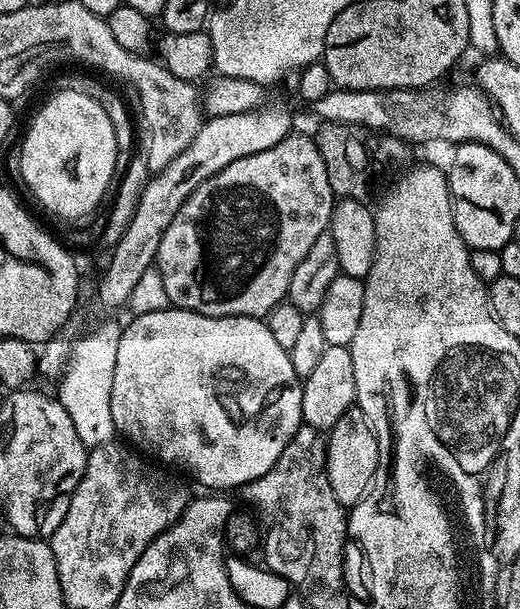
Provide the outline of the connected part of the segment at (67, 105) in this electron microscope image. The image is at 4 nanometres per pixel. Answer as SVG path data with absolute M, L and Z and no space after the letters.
M84 89L78 91L57 91L41 108L37 111L37 116L33 119L33 124L29 127L29 132L25 135L25 140L21 143L21 152L19 158L21 161L21 177L20 182L29 186L29 191L50 211L53 215L58 215L61 221L76 221L84 215L89 215L95 208L102 206L105 191L110 190L109 182L115 173L115 157L117 150L115 149L115 129L111 129L111 120L107 118L107 113L103 113L103 105L99 105L99 101L95 101Z

